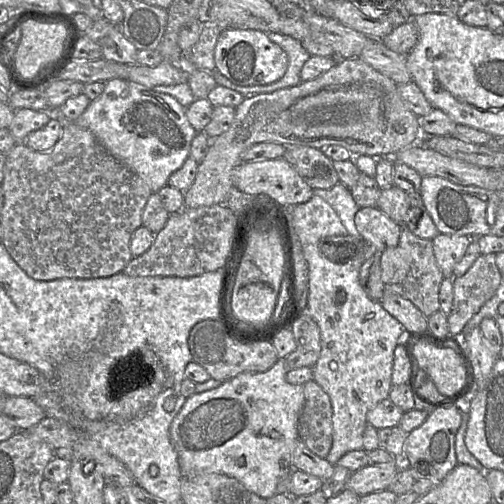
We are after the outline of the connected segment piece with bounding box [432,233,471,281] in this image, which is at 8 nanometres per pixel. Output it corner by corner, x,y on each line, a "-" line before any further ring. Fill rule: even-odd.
439,233
433,240
433,251
444,278
456,278
453,270
463,258
471,238
465,235
448,235

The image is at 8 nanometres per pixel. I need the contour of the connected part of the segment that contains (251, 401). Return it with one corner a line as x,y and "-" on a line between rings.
278,359
265,372
243,372
214,389
186,398
170,426
170,438
178,454
182,475
227,475
264,499
275,495
280,480
295,470
292,457
299,440
298,420
304,406
303,385
288,383
286,373
285,359

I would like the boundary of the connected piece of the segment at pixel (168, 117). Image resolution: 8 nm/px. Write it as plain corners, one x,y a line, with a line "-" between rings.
122,78
105,83
102,94
75,121
89,129
106,150
120,163
141,177
153,193
167,185
172,173
190,156
191,143
198,133
190,124
184,108
174,97

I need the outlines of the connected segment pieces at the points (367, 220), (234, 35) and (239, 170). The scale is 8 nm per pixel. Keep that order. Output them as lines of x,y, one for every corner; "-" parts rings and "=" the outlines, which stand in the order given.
377,207
359,208
354,221
362,239
376,252
398,245
402,227
=
227,28
217,40
214,50
216,69
227,79
239,86
267,85
281,79
288,68
288,56
276,43
272,42
267,33
253,29
=
283,157
264,161
241,162
233,170
233,185
241,192
255,196
268,196
284,206
305,203
314,195
313,189

